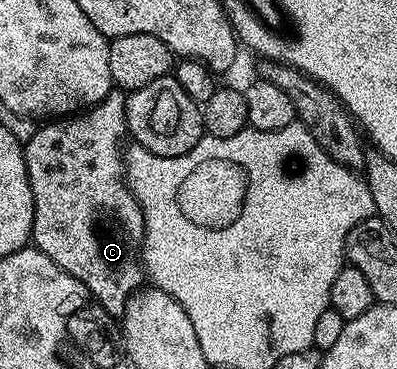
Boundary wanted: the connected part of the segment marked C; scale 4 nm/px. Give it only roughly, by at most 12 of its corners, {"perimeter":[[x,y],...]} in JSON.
{"perimeter":[[127,102],[25,143],[34,247],[112,318],[145,284]]}

